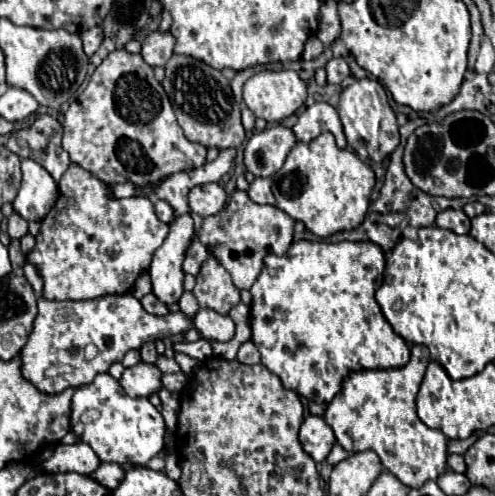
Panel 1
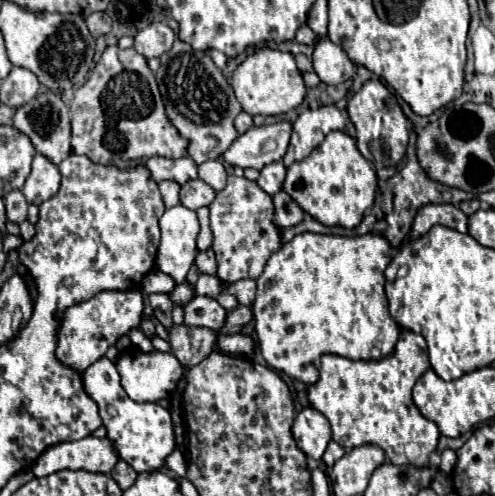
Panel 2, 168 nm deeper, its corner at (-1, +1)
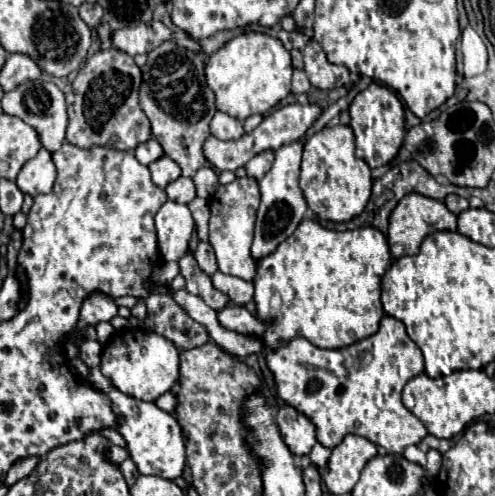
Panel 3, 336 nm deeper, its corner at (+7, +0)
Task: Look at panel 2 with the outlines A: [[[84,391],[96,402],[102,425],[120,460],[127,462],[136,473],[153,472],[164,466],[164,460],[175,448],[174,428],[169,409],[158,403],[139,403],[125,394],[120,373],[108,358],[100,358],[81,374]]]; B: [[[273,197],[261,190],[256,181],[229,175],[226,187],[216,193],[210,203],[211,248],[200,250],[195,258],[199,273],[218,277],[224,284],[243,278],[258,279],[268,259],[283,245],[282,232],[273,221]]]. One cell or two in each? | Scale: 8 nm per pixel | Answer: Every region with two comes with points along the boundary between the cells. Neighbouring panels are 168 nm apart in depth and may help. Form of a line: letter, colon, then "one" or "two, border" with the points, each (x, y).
A: one
B: two, border (211, 246), (216, 262), (215, 274)

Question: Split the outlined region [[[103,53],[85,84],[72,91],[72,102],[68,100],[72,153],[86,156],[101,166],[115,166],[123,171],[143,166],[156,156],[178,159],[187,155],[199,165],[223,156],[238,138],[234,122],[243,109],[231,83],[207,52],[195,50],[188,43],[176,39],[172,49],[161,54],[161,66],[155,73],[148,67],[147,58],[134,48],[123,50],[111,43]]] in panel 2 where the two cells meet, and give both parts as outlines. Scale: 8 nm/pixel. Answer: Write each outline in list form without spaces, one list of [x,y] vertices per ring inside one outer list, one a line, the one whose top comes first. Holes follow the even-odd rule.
[[[176,39],[172,49],[161,54],[160,62],[160,69],[155,72],[160,95],[169,121],[177,129],[177,133],[189,141],[187,156],[196,165],[220,158],[238,138],[234,122],[236,116],[243,112],[231,83],[207,52],[195,50],[179,39]]]
[[[115,43],[106,47],[103,53],[85,84],[72,91],[72,102],[68,100],[72,153],[123,171],[143,166],[156,156],[169,159],[186,156],[189,141],[181,137],[169,121],[147,58],[134,48],[123,50]]]

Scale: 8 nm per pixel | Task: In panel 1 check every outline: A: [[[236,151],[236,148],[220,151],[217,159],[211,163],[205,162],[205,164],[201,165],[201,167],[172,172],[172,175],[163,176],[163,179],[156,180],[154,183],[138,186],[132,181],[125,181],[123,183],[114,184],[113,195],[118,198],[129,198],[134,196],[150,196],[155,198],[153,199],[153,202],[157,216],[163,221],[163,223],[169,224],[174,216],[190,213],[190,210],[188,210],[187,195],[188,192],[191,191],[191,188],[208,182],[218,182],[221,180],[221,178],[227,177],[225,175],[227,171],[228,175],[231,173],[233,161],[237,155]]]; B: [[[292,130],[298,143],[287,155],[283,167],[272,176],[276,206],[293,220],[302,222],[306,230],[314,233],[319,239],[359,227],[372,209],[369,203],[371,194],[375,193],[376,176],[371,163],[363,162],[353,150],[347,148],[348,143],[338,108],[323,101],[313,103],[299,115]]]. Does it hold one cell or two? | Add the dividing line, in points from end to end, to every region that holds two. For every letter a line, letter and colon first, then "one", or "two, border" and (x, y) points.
A: two, border (155, 198), (162, 198), (172, 208), (174, 215)
B: two, border (298, 143), (308, 142), (328, 130), (334, 136), (335, 142), (346, 148)

